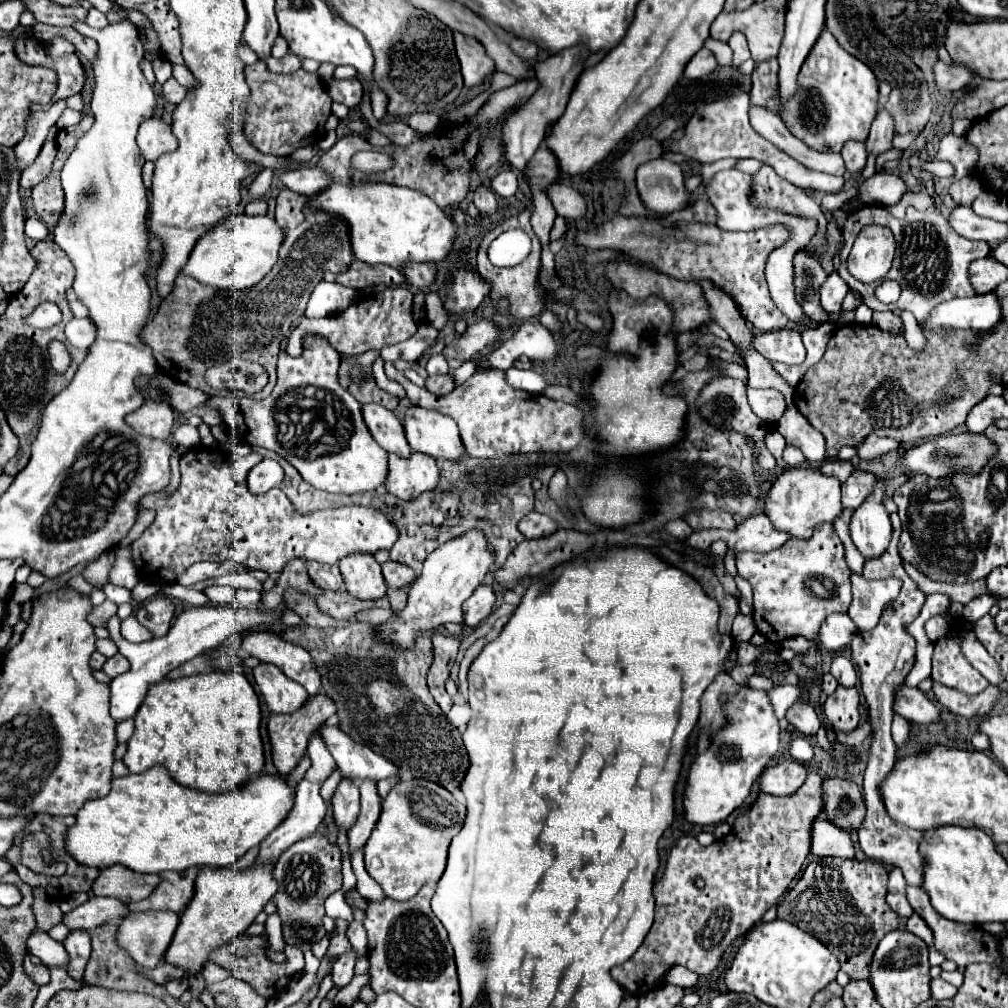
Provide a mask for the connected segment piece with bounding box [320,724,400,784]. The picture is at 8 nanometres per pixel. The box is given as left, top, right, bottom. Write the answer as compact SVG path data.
M320 724L320 734L326 740L324 744L328 746L330 754L334 756L334 760L340 768L340 772L346 778L352 778L354 782L360 784L364 778L380 782L384 778L400 774L396 764L392 764L384 756L376 754L374 750L366 748L364 744L354 742L338 726Z

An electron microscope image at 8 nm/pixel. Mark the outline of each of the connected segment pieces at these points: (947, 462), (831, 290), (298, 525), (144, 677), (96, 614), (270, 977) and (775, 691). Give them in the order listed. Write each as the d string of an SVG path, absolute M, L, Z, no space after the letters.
M970 432L950 434L950 436L942 436L942 438L930 440L926 444L920 444L920 446L908 450L902 458L902 466L906 468L906 474L916 470L916 472L924 472L928 476L942 476L948 468L978 472L978 470L982 470L982 466L986 464L986 460L992 454L994 454L994 444L990 444L990 440L984 434L970 434Z
M832 272L828 276L828 280L822 284L820 288L820 300L822 300L822 308L828 314L838 314L842 310L842 300L844 296L850 292L850 288L846 286L846 282L838 276L838 272Z
M190 448L180 458L180 484L172 494L152 492L146 494L138 502L138 512L142 510L154 510L156 518L154 522L142 532L138 540L132 542L132 560L138 566L138 576L146 582L154 584L176 584L178 576L182 576L192 564L210 560L210 562L224 562L234 560L240 564L246 564L250 570L264 570L268 574L282 572L282 568L294 560L316 560L322 564L338 564L340 558L344 558L350 552L368 552L374 554L380 548L392 548L392 544L398 538L398 530L390 524L390 520L366 506L340 506L340 508L328 508L328 510L314 510L308 514L300 514L294 504L288 500L288 496L280 488L272 488L268 494L252 494L246 486L246 474L250 466L258 464L263 457L256 452L250 452L248 456L236 456L228 452L220 452L214 448Z
M282 602L280 606L272 608L272 610L246 610L246 608L236 608L236 606L214 606L214 604L206 604L206 606L192 606L188 610L184 610L174 626L170 628L170 632L162 638L152 638L148 642L140 642L140 644L132 644L128 640L124 640L122 636L118 636L116 646L120 650L122 656L128 658L130 662L130 670L112 678L110 682L110 716L116 722L124 722L126 718L132 718L138 710L138 706L142 704L146 690L150 684L156 684L158 680L162 680L170 670L178 668L180 664L192 660L194 656L214 650L218 646L222 646L232 634L244 634L256 626L262 624L272 624L272 622L280 622L284 610L292 610L286 602Z
M104 600L100 606L96 606L96 608L92 610L92 614L88 616L88 620L94 622L96 628L102 628L102 626L106 626L106 622L108 622L112 616L116 616L116 604L110 602L110 600Z
M238 936L232 942L220 946L218 950L214 950L210 954L210 962L224 966L230 974L234 974L236 978L248 982L260 996L264 996L266 1000L270 1000L272 996L280 994L282 990L286 990L286 986L290 984L290 980L294 978L294 974L298 974L298 970L304 968L304 954L300 948L294 946L284 946L286 952L286 962L284 964L274 964L266 958L266 942L260 936Z
M778 684L778 686L770 688L770 690L766 690L766 694L768 694L768 700L770 700L772 708L774 708L776 718L784 718L786 710L788 710L788 708L796 702L796 698L802 696L804 692L802 692L802 688L798 688L798 686Z

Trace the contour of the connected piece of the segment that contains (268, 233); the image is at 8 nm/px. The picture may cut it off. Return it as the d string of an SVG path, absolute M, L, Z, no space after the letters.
M246 214L228 216L226 222L220 222L196 242L188 262L180 272L212 288L246 290L258 284L272 270L278 258L280 244L282 244L282 230L272 218L246 216Z

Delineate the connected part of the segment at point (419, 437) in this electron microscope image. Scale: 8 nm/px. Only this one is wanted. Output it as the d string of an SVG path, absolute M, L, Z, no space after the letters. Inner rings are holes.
M410 406L404 430L410 448L416 452L424 452L436 460L458 460L464 454L456 422L446 414L438 414L438 410Z

